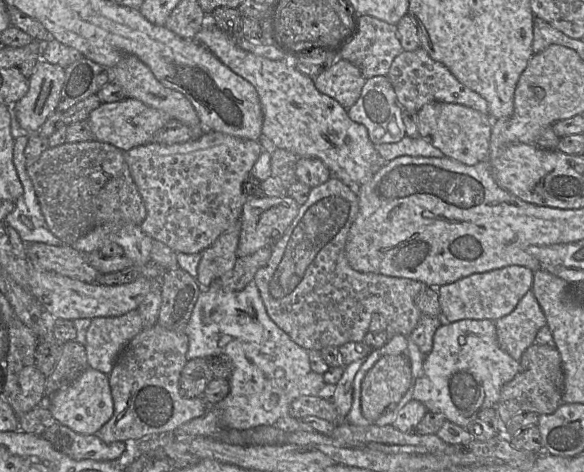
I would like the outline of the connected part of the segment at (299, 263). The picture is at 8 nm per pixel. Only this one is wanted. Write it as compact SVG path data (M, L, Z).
M332 176L324 184L312 188L307 201L299 206L298 213L284 236L273 246L267 264L254 276L270 319L296 344L308 351L321 351L328 346L340 347L349 342L363 341L374 313L385 317L387 333L405 336L411 334L422 316L415 304L415 298L426 286L425 284L409 278L361 273L350 266L345 246L350 227L358 212L357 190L340 179Z

